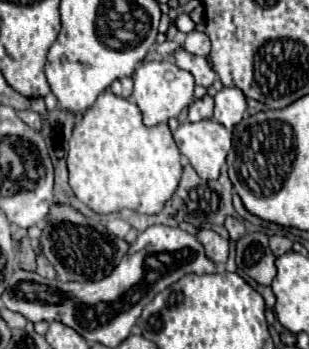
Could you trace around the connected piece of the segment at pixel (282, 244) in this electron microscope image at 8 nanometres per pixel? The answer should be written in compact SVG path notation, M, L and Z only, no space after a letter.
M271 236L269 246L271 246L271 252L273 252L275 256L283 256L285 252L291 250L293 242L291 242L289 238L285 238L285 236Z

